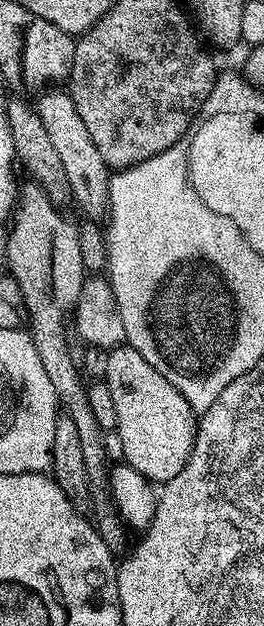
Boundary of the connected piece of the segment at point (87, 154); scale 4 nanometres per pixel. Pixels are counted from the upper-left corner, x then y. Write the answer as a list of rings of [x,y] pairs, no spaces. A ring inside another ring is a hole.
[[[69,92],[43,94],[36,108],[44,128],[48,130],[48,136],[62,164],[64,172],[68,174],[68,184],[72,187],[74,205],[82,208],[87,218],[102,219],[107,216],[110,208],[110,179],[112,170],[106,166],[104,159],[100,159],[100,151],[96,151],[96,143],[92,143],[92,135],[81,121],[76,112],[76,103],[72,103]]]

